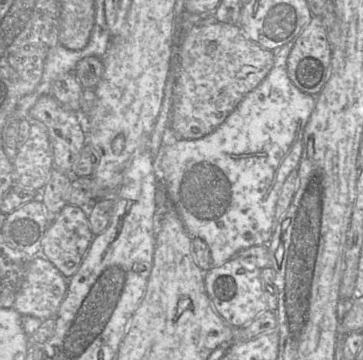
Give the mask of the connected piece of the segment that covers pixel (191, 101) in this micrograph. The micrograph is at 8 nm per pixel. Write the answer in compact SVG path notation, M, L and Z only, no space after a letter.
M205 17L183 34L179 47L179 74L175 81L169 128L182 139L200 139L212 133L242 99L267 76L275 52L249 40L238 24Z

